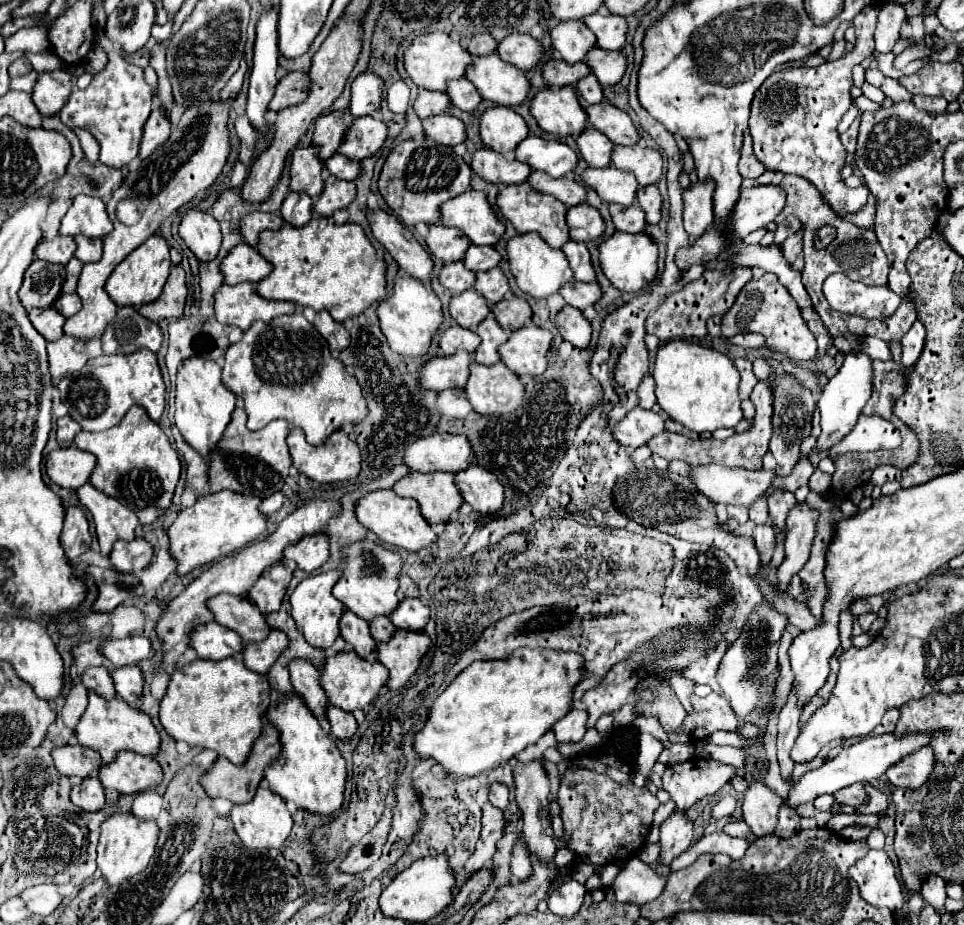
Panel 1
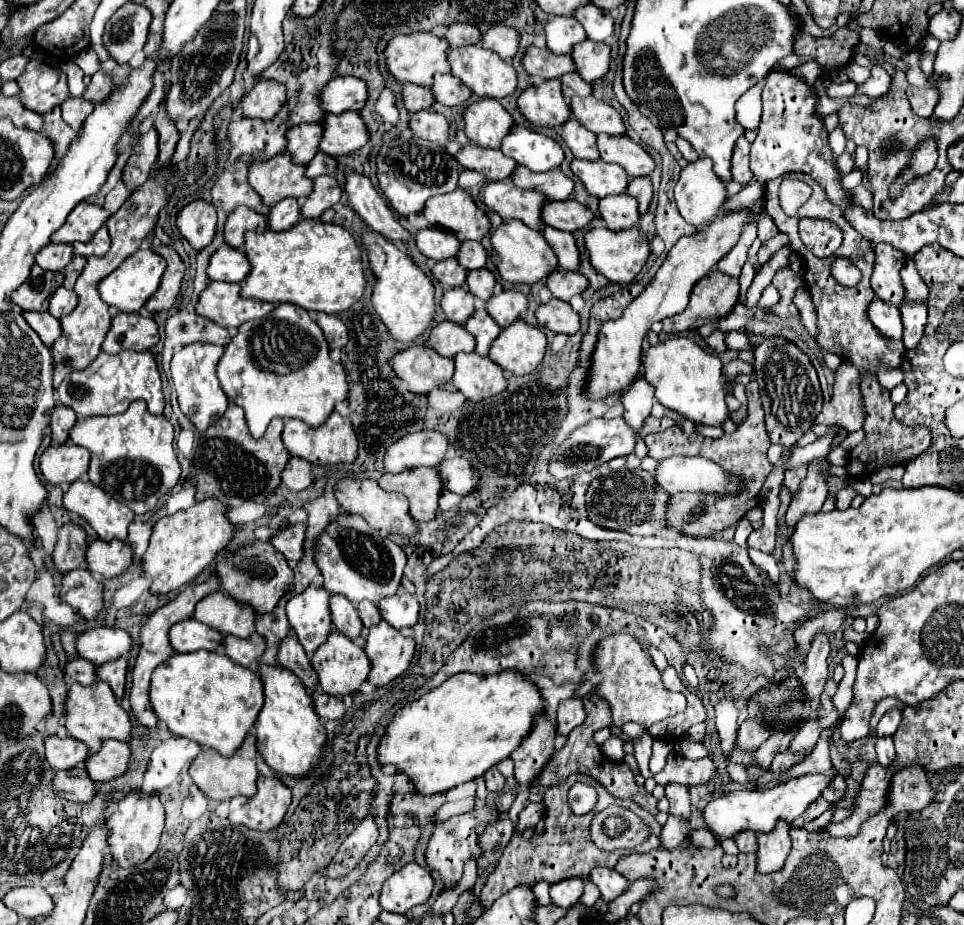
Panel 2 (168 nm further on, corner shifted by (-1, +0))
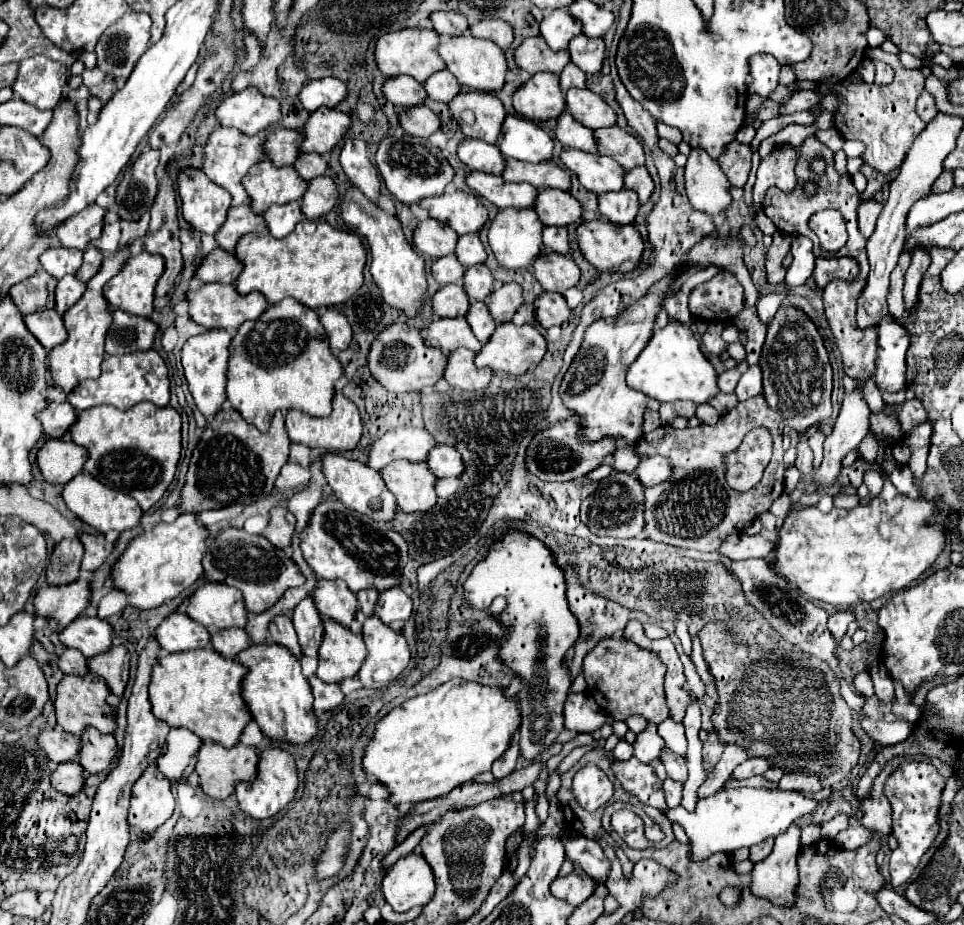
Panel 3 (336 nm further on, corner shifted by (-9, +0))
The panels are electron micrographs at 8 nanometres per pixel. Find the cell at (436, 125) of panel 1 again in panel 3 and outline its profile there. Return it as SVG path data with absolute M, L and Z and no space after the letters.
M418 105L408 109L408 113L400 115L400 125L406 133L414 137L430 137L432 133L440 131L440 119L438 115L428 109L426 105Z

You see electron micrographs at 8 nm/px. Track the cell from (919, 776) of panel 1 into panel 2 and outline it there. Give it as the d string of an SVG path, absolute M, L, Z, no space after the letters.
M876 737L876 755L878 755L878 761L882 765L890 765L894 761L894 745L892 745L892 737Z

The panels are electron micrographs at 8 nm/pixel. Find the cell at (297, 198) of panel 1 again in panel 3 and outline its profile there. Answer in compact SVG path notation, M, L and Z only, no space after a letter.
M292 201L292 203L286 203L286 205L272 205L264 213L264 219L266 219L270 235L286 237L294 231L296 223L304 219L302 209L300 209L300 201Z

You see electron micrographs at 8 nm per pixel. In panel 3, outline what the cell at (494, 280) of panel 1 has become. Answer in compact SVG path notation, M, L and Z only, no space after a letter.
M476 265L470 267L464 275L464 289L470 299L478 301L488 301L490 293L494 291L494 277L486 265Z

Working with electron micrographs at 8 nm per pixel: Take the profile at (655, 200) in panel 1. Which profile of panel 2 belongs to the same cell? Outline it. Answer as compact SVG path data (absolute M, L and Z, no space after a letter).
M636 177L628 183L626 187L626 193L628 195L634 195L638 199L638 211L640 213L646 213L648 211L648 205L652 201L652 183L648 177Z

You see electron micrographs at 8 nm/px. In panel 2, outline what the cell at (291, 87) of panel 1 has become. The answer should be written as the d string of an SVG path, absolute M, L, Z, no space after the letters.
M256 81L250 91L234 105L248 119L270 121L286 103L286 87L274 81Z

